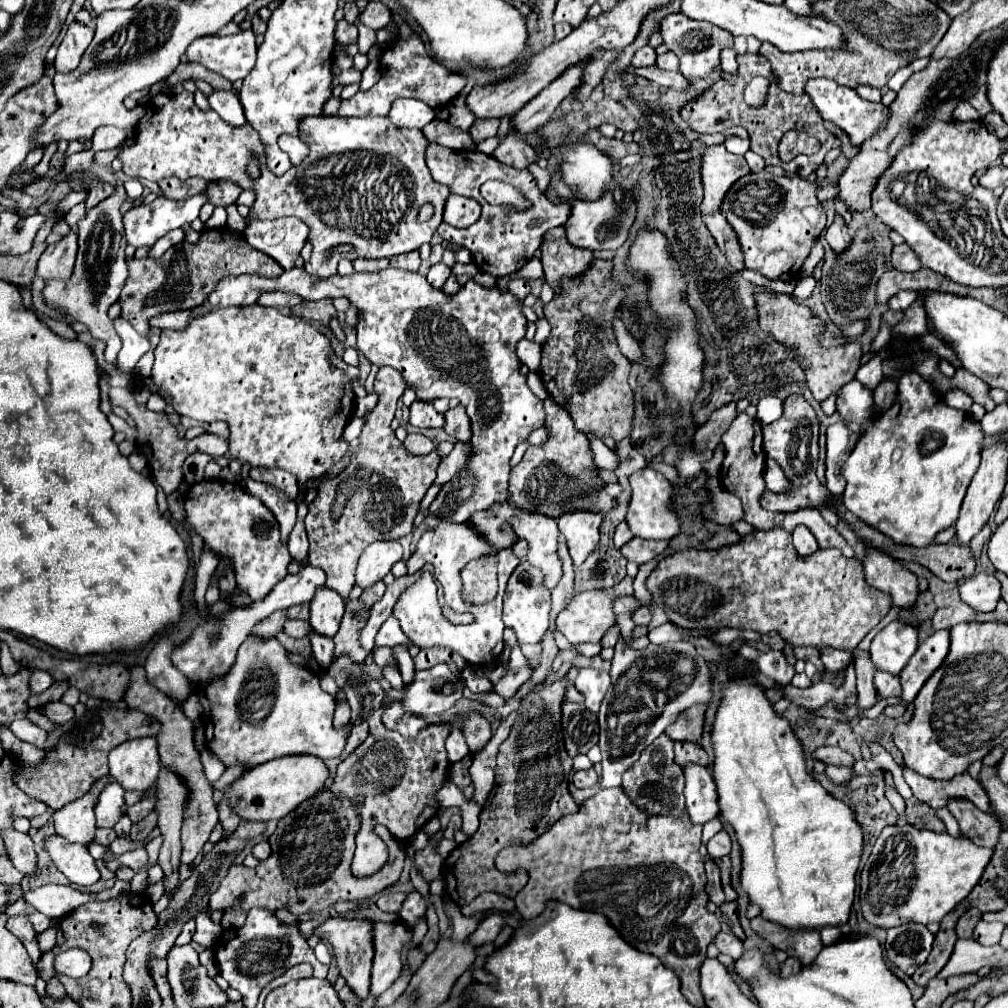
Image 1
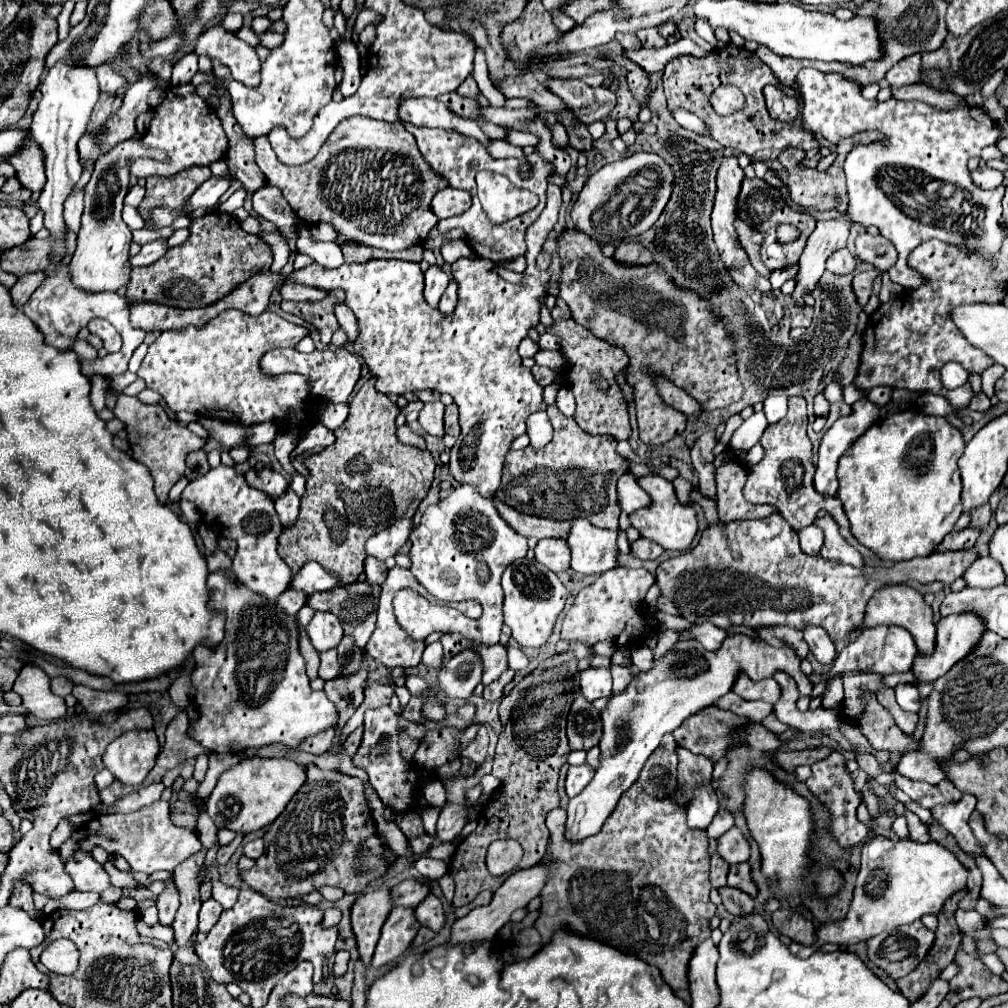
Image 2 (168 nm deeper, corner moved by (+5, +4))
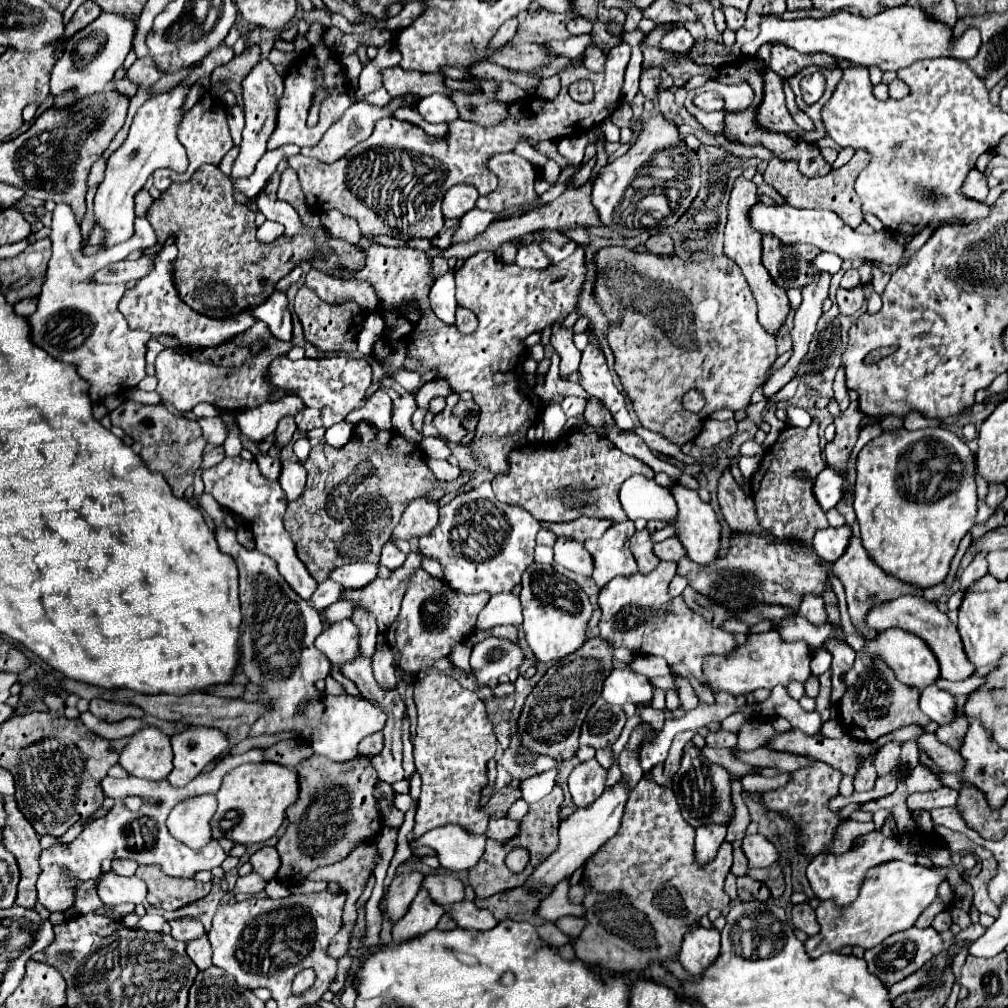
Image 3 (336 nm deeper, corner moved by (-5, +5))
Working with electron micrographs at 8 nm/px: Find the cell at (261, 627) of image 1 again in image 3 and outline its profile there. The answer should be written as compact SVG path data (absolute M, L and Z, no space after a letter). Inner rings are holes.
M327 579L325 583L321 583L315 591L315 597L311 597L311 605L317 607L319 611L329 607L331 603L337 603L343 599L343 593L345 593L345 587L333 579Z

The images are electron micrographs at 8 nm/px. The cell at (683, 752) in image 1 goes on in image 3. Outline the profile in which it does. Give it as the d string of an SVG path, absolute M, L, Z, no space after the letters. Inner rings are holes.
M695 745L685 747L685 755L681 759L681 767L673 777L673 791L677 797L677 803L681 807L683 819L691 827L703 827L713 823L729 825L733 819L733 801L731 801L731 785L729 785L729 773L725 767L715 765L703 757L703 753Z

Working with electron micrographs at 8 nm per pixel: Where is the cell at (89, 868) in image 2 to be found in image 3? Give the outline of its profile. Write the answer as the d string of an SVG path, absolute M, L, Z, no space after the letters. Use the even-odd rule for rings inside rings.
M103 873L99 879L99 897L107 905L133 903L141 905L147 897L147 885L137 877L121 877L115 873Z

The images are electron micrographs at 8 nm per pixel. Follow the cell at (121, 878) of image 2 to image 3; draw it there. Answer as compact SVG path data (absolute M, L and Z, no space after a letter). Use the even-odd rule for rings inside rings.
M139 865L135 875L149 887L147 903L165 911L175 911L189 903L195 903L197 899L203 899L213 885L195 879L175 879L171 875L165 875L159 865Z

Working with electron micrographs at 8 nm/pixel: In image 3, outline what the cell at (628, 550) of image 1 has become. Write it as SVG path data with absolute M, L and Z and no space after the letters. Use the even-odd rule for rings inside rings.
M671 537L671 539L665 539L661 543L655 545L655 555L661 559L661 561L679 561L681 557L687 555L683 543L677 539L677 537Z

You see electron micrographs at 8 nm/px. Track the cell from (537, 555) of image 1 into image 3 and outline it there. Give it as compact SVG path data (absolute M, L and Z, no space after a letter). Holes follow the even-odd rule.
M557 537L553 551L555 551L555 563L559 563L561 567L573 573L591 577L593 559L591 559L591 553L583 547L583 543L569 537Z

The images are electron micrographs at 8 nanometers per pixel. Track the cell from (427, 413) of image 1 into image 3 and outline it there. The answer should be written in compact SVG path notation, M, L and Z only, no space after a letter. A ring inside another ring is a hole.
M451 393L447 397L447 407L441 413L437 413L435 419L433 419L433 423L435 423L437 431L441 433L441 437L447 439L447 441L451 441L451 443L459 443L467 435L467 429L463 427L463 423L451 413L451 409L453 409L453 405L457 401L459 401L459 395Z

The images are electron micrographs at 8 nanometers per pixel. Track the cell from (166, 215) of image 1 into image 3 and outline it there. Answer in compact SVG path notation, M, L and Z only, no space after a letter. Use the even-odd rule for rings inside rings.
M259 61L247 75L247 83L243 83L243 111L245 111L245 129L243 129L243 141L239 157L233 165L231 179L247 177L253 173L257 161L267 151L267 141L271 137L271 131L275 131L277 125L277 109L279 99L283 95L283 77L275 71L275 67L269 61Z

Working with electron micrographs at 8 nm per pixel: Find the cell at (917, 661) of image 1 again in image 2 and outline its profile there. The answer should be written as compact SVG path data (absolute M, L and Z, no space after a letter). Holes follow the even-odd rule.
M961 614L961 616L941 618L941 620L937 622L937 642L935 642L933 654L917 652L917 656L915 656L915 662L913 662L911 672L913 672L913 676L915 676L917 686L919 686L919 684L933 682L933 680L937 680L937 676L943 676L945 672L949 672L949 668L951 668L957 660L963 660L963 658L973 650L973 644L981 638L981 632L985 632L985 626L983 626L981 620L977 620L975 616Z

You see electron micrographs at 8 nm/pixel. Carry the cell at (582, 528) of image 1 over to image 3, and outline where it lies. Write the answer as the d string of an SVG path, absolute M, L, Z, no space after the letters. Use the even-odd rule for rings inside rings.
M623 521L609 527L601 539L589 539L585 543L587 551L595 559L593 579L599 589L603 589L613 577L629 577L637 573L637 563L627 547L633 533L635 525L631 521Z

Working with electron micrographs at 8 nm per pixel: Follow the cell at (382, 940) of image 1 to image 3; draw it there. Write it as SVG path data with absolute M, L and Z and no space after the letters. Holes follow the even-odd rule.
M421 889L411 901L409 911L393 925L393 943L407 941L433 929L443 913L445 909L431 899L427 889Z

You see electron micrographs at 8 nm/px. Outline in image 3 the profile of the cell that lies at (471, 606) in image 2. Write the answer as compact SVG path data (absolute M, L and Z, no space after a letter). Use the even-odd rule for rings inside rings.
M423 569L415 571L415 575L409 581L409 589L403 597L395 625L391 625L387 633L397 665L417 675L419 671L427 671L433 665L433 661L449 657L453 645L465 641L475 631L477 615L489 603L489 599L491 593L487 591L475 595L463 595L453 587L449 587L443 579L435 579Z

